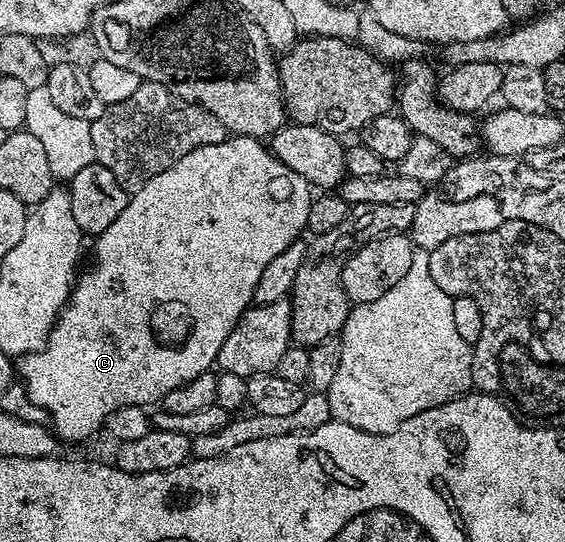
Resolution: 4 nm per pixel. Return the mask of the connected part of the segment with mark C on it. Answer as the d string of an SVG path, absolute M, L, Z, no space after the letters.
M238 135L228 136L226 141L213 143L209 147L197 147L197 151L189 151L185 159L177 159L173 167L161 171L161 175L153 175L153 179L149 179L138 191L130 194L125 211L121 211L121 215L117 215L117 219L94 238L95 254L91 257L91 266L78 274L71 296L47 336L47 344L37 353L26 354L17 365L18 376L19 373L23 376L20 378L22 384L27 386L29 399L47 410L49 425L56 438L60 442L83 441L86 437L93 436L98 429L102 430L107 418L121 407L151 407L154 401L156 404L160 398L169 395L173 387L181 387L181 383L197 379L197 375L208 368L207 361L216 362L221 343L225 343L237 319L252 304L257 279L261 279L261 271L265 271L269 262L276 255L281 255L281 251L285 251L289 243L304 236L312 200L312 186L308 185L305 179L301 179L297 171L285 167L285 163L279 160L262 140Z

